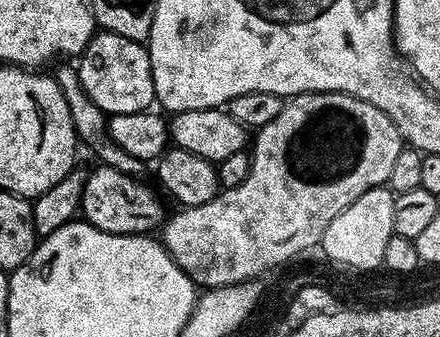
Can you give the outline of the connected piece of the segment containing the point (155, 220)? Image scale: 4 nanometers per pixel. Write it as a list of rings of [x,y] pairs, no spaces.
[[[95,166],[94,169],[92,167],[88,171],[83,191],[82,219],[103,232],[112,232],[122,236],[150,233],[158,229],[165,220],[163,204],[159,201],[160,193],[154,187],[152,188],[147,185],[147,182],[134,180],[112,168]]]

